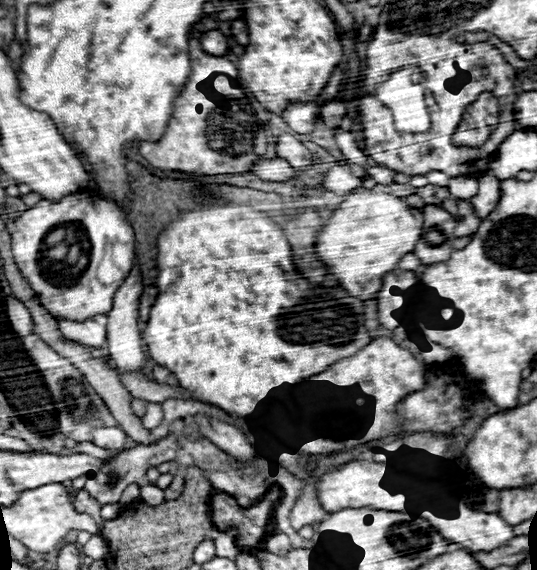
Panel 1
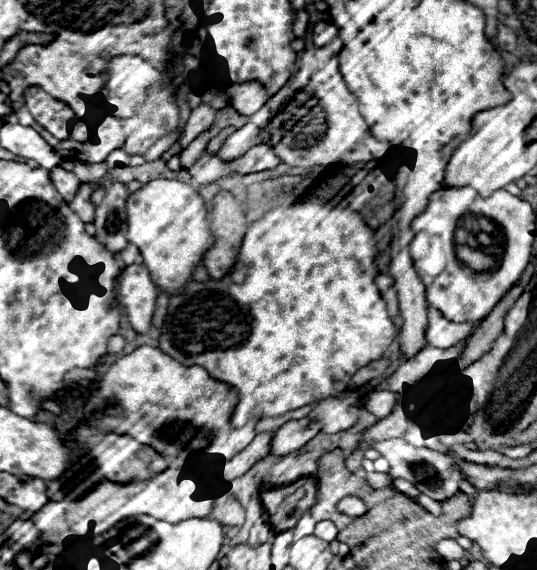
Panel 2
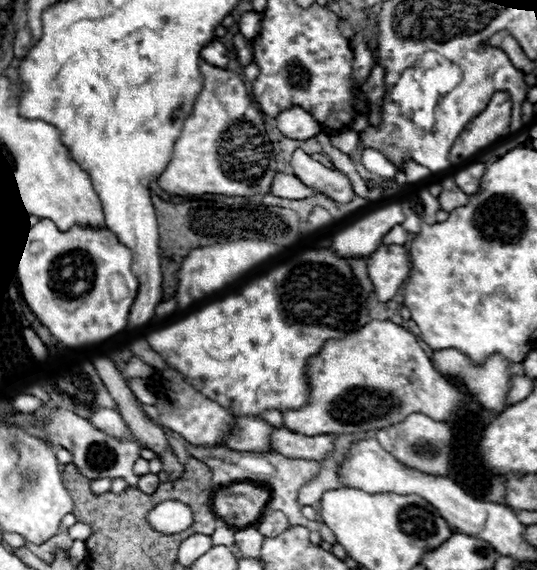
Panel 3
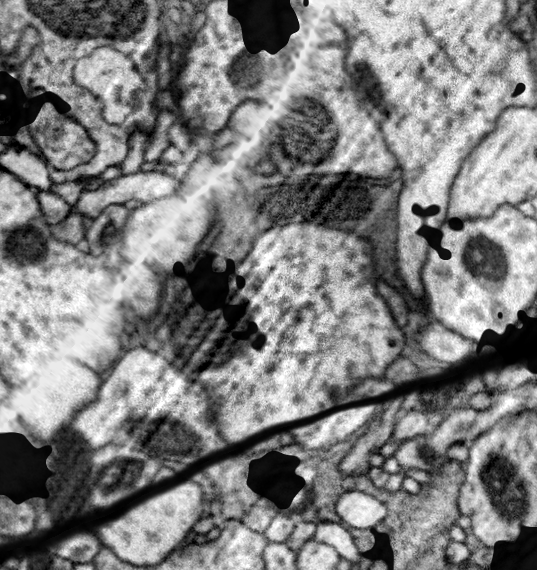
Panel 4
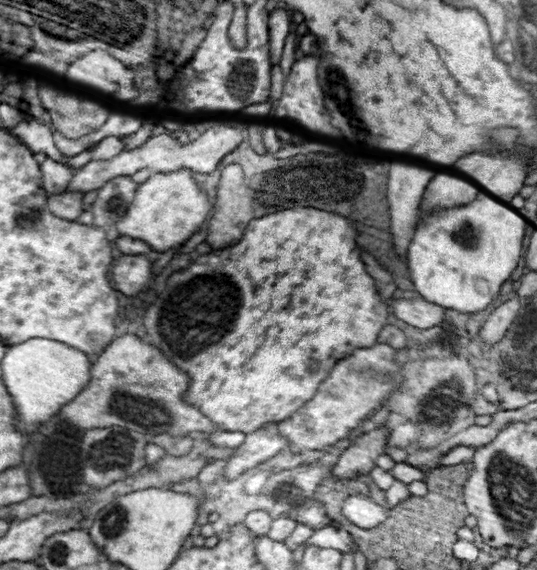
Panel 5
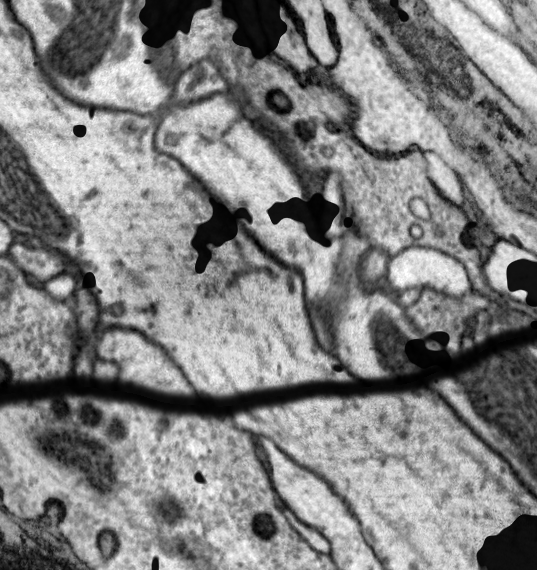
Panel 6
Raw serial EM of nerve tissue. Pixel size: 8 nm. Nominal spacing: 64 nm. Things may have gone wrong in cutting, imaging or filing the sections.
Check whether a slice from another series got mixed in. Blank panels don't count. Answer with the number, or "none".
6

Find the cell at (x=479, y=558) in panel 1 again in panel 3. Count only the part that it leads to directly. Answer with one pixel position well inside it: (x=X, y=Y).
(x=536, y=537)

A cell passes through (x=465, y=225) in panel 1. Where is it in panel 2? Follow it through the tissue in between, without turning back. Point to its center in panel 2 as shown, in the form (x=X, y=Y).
(x=83, y=206)

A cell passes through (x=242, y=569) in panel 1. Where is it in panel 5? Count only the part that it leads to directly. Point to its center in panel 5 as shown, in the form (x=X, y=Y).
(x=282, y=528)

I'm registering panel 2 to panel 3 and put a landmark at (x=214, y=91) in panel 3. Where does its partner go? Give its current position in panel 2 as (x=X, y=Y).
(x=326, y=67)

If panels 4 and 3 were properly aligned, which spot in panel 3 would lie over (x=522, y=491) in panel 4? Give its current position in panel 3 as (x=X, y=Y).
(x=7, y=488)

